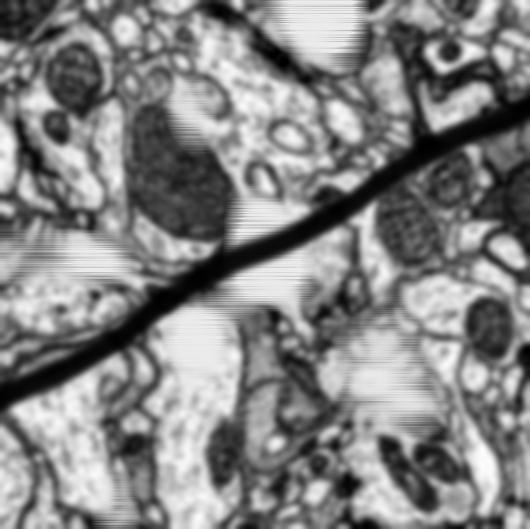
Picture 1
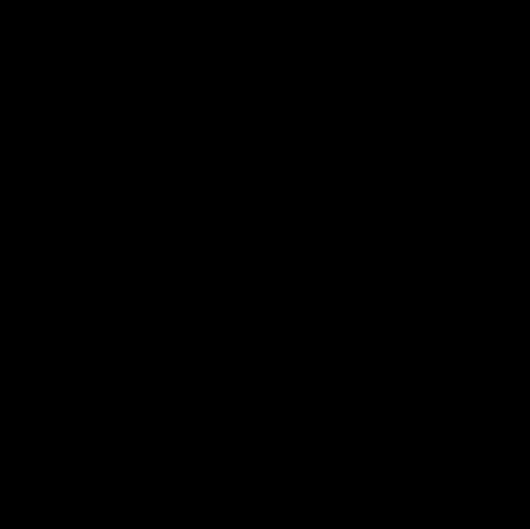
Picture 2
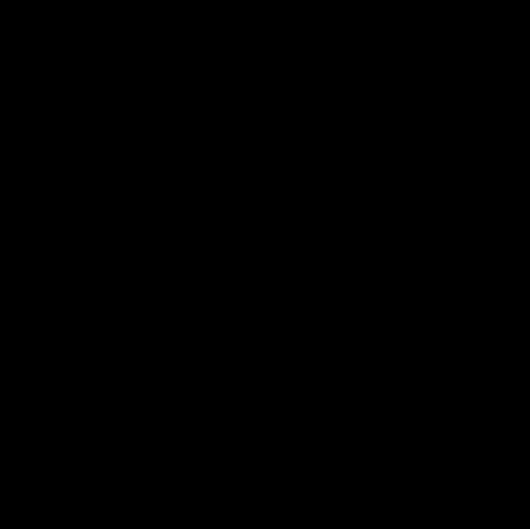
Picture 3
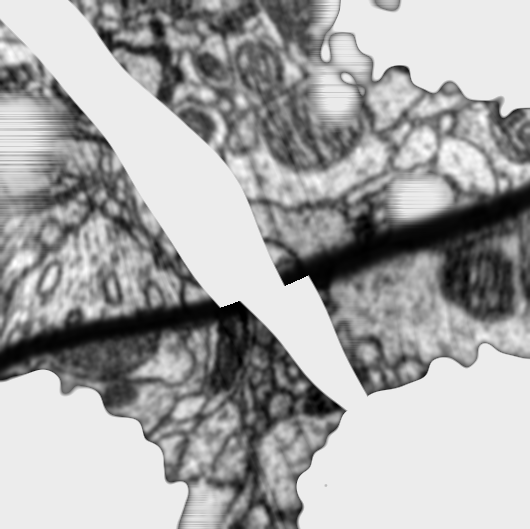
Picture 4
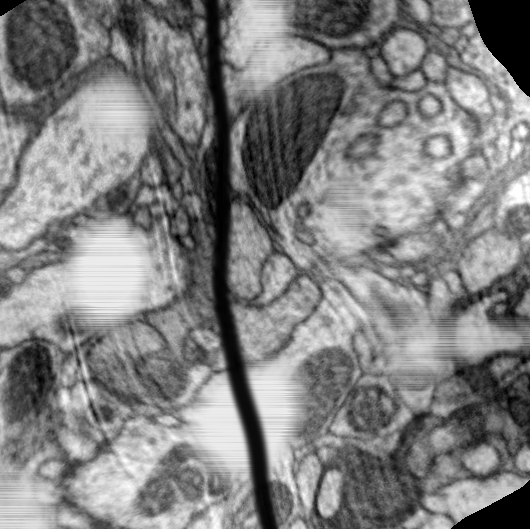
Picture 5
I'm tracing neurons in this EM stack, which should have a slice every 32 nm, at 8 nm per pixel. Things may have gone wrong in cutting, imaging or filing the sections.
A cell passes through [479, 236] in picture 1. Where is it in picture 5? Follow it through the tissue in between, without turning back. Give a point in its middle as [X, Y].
[325, 454]

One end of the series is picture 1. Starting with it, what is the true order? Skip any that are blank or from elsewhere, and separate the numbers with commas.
1, 5, 4

